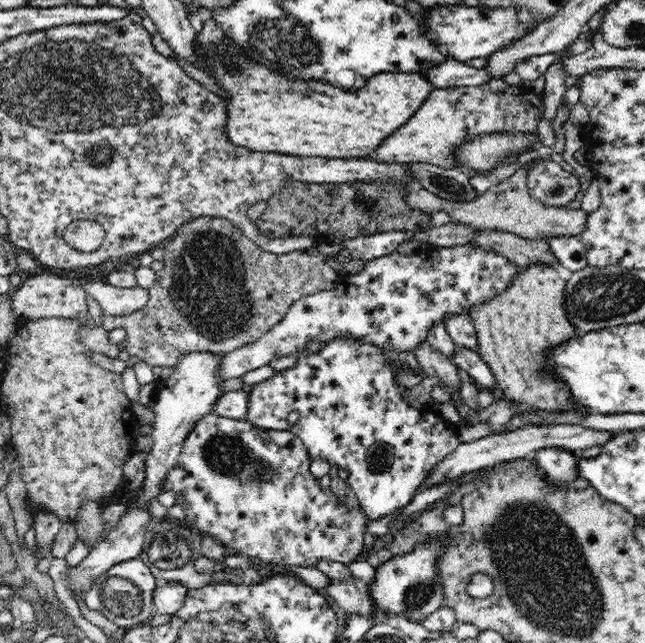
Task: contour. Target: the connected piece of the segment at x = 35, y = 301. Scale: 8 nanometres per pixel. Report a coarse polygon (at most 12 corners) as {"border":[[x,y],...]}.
{"border":[[30,276],[11,305],[19,323],[73,318],[96,327],[80,280]]}

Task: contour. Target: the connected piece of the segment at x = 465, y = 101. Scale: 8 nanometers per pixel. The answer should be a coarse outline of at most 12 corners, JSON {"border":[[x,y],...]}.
{"border":[[434,88],[369,159],[454,168],[481,135],[538,137],[544,92]]}

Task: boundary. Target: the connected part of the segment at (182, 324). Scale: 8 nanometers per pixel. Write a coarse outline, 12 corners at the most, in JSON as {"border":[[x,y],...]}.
{"border":[[200,217],[164,246],[148,304],[103,314],[150,366],[228,353],[303,296],[324,255]]}

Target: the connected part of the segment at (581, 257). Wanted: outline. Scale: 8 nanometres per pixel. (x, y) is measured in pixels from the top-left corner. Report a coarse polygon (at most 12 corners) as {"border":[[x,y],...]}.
{"border":[[552,236],[548,245],[558,264],[577,272],[587,268],[578,236]]}

